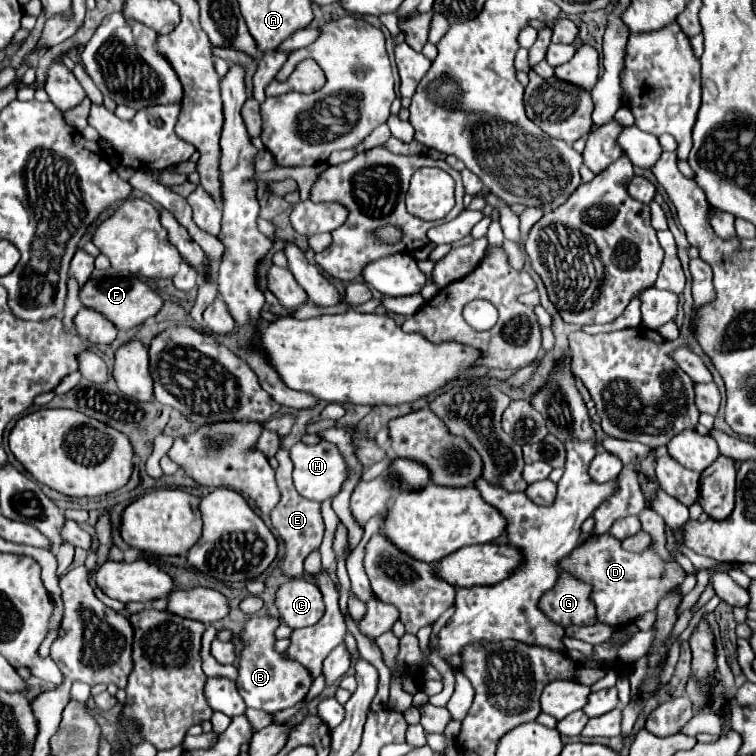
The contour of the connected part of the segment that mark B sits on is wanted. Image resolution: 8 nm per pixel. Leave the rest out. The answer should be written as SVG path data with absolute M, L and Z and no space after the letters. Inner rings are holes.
M270 614L252 616L244 622L242 632L238 636L240 644L244 644L244 646L240 650L238 678L236 678L240 696L246 700L246 706L264 710L268 714L278 712L278 714L274 714L274 722L278 722L278 724L296 716L306 706L306 702L300 702L300 700L306 698L306 694L312 686L312 676L308 676L308 670L302 664L296 664L294 660L288 660L288 656L274 650L274 644L276 644L274 630L280 624L282 624L280 618L274 618ZM296 702L300 702L300 704L296 704ZM284 708L288 708L288 710L284 710Z

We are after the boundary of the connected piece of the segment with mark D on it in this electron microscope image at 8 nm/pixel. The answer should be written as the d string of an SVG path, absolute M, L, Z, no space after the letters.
M602 534L596 538L590 538L582 542L570 556L566 556L560 562L562 570L572 572L574 576L580 576L580 580L592 584L592 600L596 604L598 612L598 622L606 622L610 626L620 628L626 622L636 620L638 616L652 612L662 598L662 594L674 586L678 586L684 578L686 572L682 570L680 564L674 560L662 562L652 548L646 548L640 554L626 552L620 544L610 534Z

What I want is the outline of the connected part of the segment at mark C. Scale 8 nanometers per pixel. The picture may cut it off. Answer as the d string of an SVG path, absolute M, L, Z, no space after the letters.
M304 578L288 580L278 588L276 608L290 628L314 626L324 614L320 590Z

